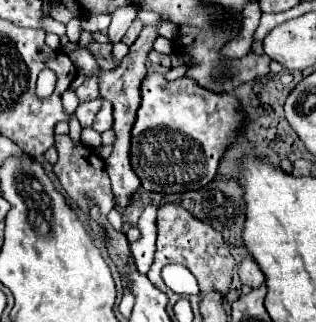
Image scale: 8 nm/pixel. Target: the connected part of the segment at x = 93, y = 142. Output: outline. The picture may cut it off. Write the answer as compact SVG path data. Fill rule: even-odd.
M85 128L85 130L81 132L81 140L83 140L87 146L91 146L91 148L99 148L99 146L101 146L101 136L99 136L99 132L95 132L93 128Z

